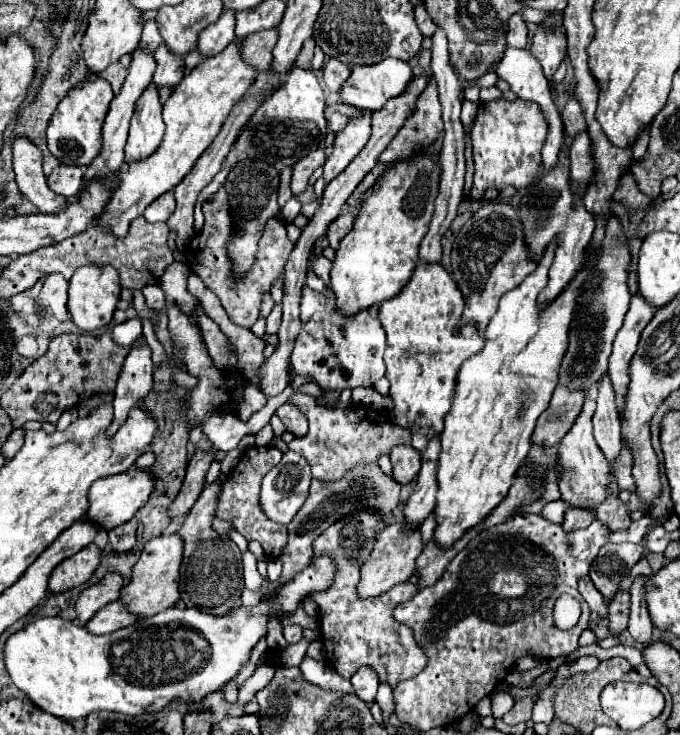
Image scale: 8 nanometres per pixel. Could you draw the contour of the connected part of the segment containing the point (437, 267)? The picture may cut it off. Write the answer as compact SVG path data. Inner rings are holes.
M421 262L413 272L409 284L395 296L379 306L379 322L387 332L387 348L385 348L385 376L391 382L391 398L395 402L393 422L399 426L407 426L413 434L413 448L423 452L427 442L443 430L443 414L451 408L451 390L455 390L455 374L459 374L459 366L471 356L483 350L483 336L479 334L475 324L461 326L463 312L463 294L455 286L455 280L441 264Z

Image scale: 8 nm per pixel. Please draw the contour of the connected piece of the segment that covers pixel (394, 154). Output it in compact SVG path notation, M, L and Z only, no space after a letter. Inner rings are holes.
M431 78L423 94L417 98L411 116L405 120L403 128L391 140L391 146L387 146L387 150L383 150L383 154L379 156L377 166L389 164L395 158L405 158L409 150L413 150L419 144L425 148L427 144L437 140L441 130L443 130L441 102L437 96L435 80Z

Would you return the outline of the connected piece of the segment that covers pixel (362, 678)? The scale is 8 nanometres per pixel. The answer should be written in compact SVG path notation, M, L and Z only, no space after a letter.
M369 666L359 668L359 670L351 676L351 684L353 684L353 688L355 688L355 694L357 694L363 702L371 704L371 702L375 700L377 686L379 686L379 678L377 678L375 670L371 670Z

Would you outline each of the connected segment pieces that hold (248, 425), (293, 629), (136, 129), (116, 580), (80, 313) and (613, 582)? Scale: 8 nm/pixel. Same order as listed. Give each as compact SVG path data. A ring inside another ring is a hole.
M307 383L297 389L289 385L282 393L269 398L266 405L255 412L248 422L241 422L237 416L231 414L213 414L205 424L203 432L209 436L209 440L219 448L219 450L233 450L241 442L245 434L255 434L270 422L272 415L279 406L287 402L293 394L307 394L318 398L323 395L322 390L315 383Z
M291 624L291 626L285 626L283 628L283 636L289 644L297 644L301 638L303 638L303 628L299 624Z
M149 84L143 96L135 104L135 114L131 118L129 138L125 144L125 162L133 164L137 160L149 158L163 140L165 124L161 120L161 102L155 84Z
M107 574L99 586L89 586L81 592L77 598L75 610L77 610L77 624L81 628L87 626L87 622L97 614L101 606L107 606L115 600L119 600L123 588L123 578L119 574Z
M81 266L79 270L75 270L73 278L69 280L69 302L67 302L75 326L79 326L83 332L93 332L99 330L101 326L107 326L117 308L119 292L121 292L119 274L115 274L113 266Z
M605 544L589 570L595 588L605 598L613 596L621 578L625 578L633 564L637 564L637 560L641 558L641 552L641 544Z

